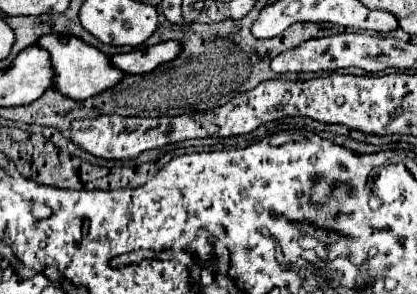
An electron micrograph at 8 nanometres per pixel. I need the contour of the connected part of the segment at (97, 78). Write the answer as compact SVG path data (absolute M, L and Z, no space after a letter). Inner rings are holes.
M50 35L50 37L42 37L42 41L38 41L38 45L42 45L46 51L50 51L52 65L56 69L54 89L62 89L62 93L66 93L68 97L74 97L74 99L94 97L106 89L116 87L122 81L122 77L126 77L126 73L122 73L118 67L112 65L108 55L104 55L102 51L84 43L78 37Z

